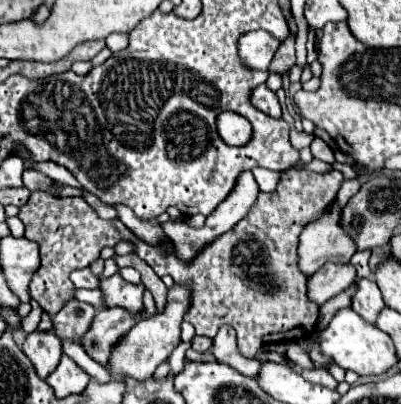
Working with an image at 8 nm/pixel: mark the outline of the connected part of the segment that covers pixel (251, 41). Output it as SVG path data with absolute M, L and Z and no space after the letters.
M250 31L240 35L238 39L238 55L242 65L256 71L268 71L274 51L278 49L278 41L266 31Z

